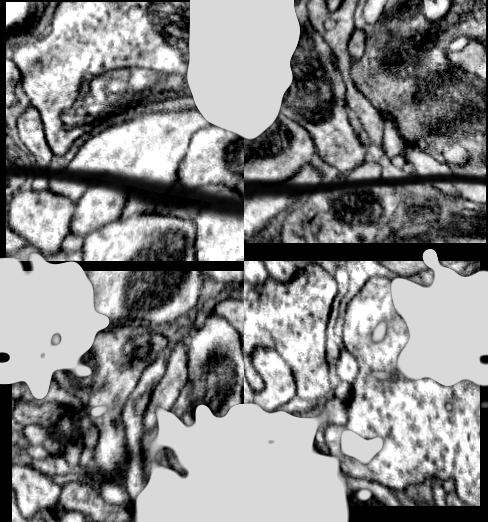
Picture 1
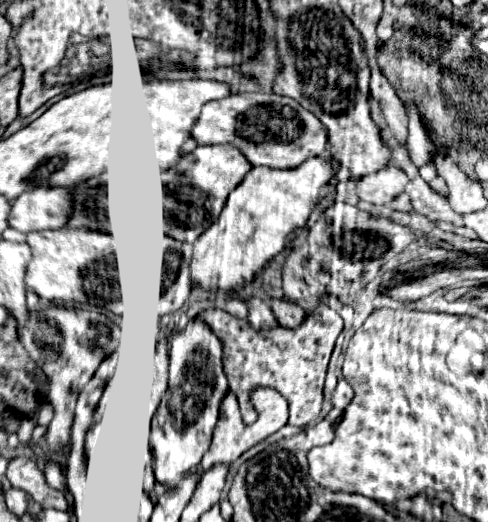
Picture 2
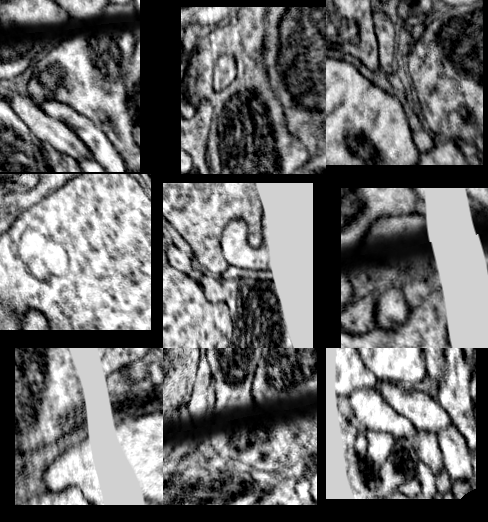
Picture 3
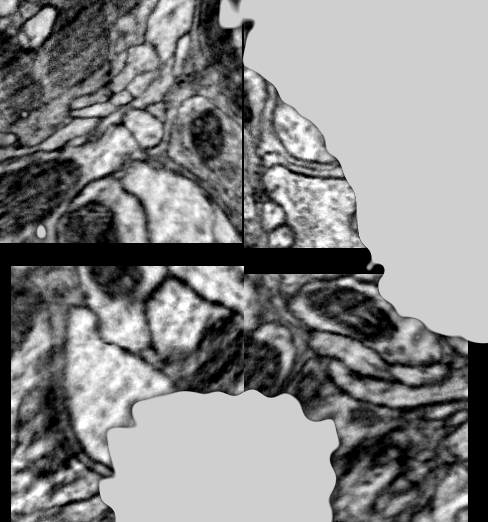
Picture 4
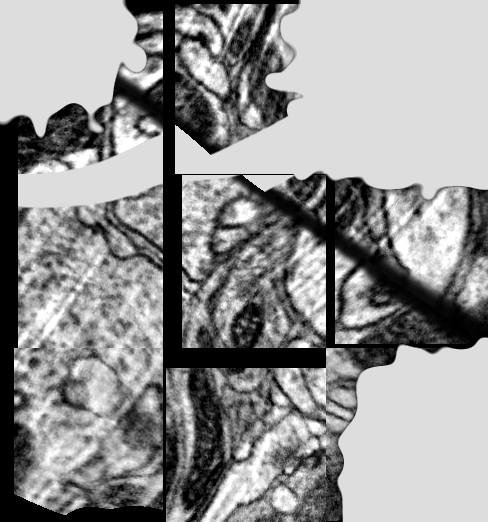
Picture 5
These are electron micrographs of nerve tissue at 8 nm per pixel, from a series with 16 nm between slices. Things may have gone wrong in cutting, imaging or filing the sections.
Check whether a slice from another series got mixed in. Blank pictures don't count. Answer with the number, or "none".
none

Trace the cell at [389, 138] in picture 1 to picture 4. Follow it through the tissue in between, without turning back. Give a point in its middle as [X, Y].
[104, 108]

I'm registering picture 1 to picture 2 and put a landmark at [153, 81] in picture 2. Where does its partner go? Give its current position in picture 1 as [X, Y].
[144, 112]

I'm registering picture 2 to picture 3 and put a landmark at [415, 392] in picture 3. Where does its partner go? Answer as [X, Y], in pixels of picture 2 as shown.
[170, 491]

